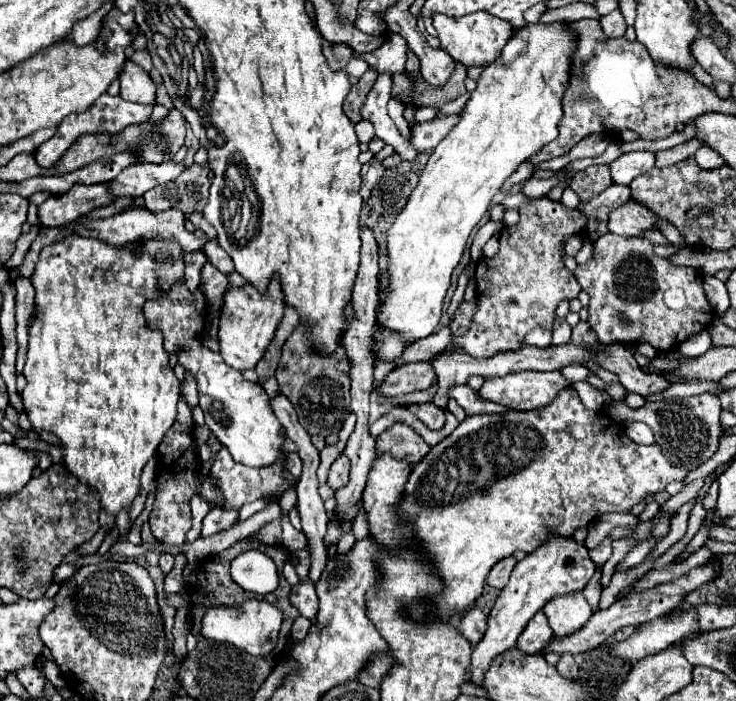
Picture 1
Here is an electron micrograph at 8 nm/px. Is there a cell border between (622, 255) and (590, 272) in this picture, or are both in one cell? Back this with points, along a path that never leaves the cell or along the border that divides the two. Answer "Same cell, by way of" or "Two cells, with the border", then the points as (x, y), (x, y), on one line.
Same cell, by way of (604, 263)

